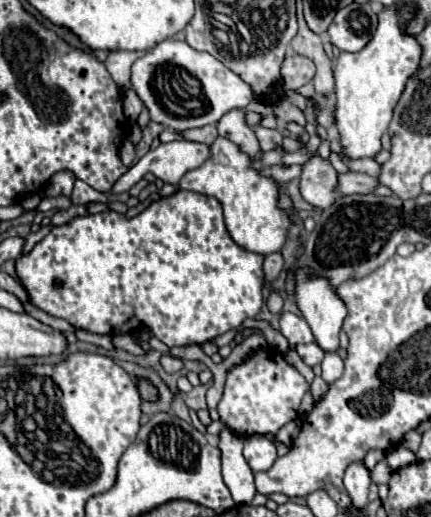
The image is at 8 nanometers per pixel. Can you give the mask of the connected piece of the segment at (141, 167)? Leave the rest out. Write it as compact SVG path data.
M185 139L161 143L157 149L151 149L133 167L127 169L127 173L121 175L121 179L117 179L111 193L129 191L147 171L163 179L163 183L179 183L179 179L187 171L201 167L207 159L209 147L203 143L193 143Z

